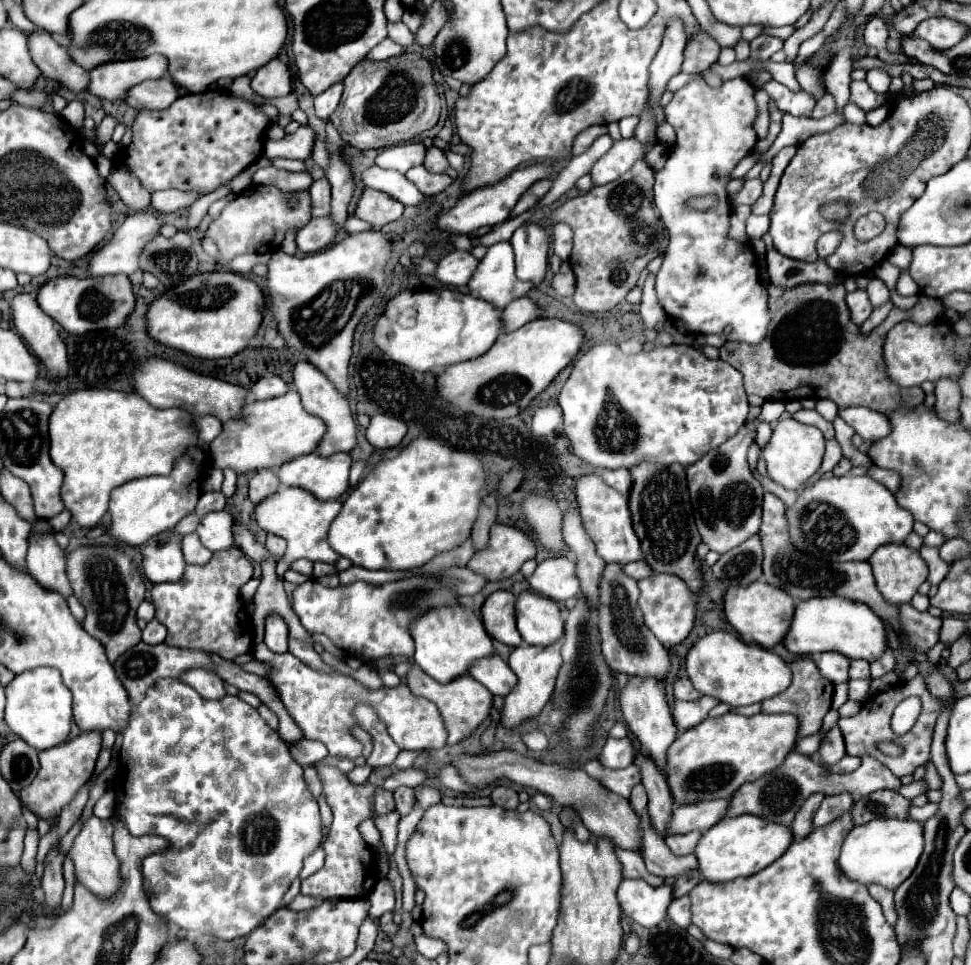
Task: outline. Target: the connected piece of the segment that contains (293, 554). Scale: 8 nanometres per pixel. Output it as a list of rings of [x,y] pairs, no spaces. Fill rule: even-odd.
[[[291,486],[279,488],[277,494],[265,498],[265,502],[257,504],[257,510],[255,510],[257,524],[265,532],[277,534],[277,536],[287,540],[287,554],[277,564],[277,574],[281,578],[283,578],[283,572],[291,566],[291,562],[295,562],[299,558],[307,558],[311,562],[327,562],[327,564],[335,564],[339,560],[337,552],[327,542],[329,526],[335,520],[335,516],[339,514],[339,510],[341,510],[341,502],[337,502],[337,500],[319,500],[309,490],[291,488]]]

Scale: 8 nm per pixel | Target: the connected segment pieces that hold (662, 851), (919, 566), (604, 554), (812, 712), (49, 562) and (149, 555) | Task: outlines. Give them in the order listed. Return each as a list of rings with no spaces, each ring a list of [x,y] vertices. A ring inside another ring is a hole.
[[[641,814],[641,826],[643,826],[641,856],[643,856],[647,870],[651,874],[661,876],[661,878],[677,878],[677,876],[683,876],[687,872],[699,872],[699,862],[697,862],[695,854],[675,856],[665,846],[665,840],[653,832],[647,814]]]
[[[885,544],[869,558],[877,590],[889,604],[911,602],[917,588],[927,580],[923,558],[905,544]]]
[[[585,474],[577,480],[575,486],[575,496],[579,504],[579,512],[583,518],[583,528],[595,542],[597,554],[605,562],[615,562],[615,564],[627,564],[635,560],[645,560],[641,552],[639,538],[633,530],[633,520],[631,520],[631,510],[629,510],[629,498],[613,490],[609,484],[603,482],[601,476],[597,474]]]
[[[799,658],[791,664],[791,670],[793,670],[793,682],[791,686],[765,700],[761,706],[761,712],[765,714],[777,714],[777,712],[789,712],[789,714],[795,714],[799,718],[799,736],[811,736],[811,734],[817,734],[821,724],[823,724],[823,716],[827,714],[827,710],[831,708],[831,698],[833,698],[833,684],[823,678],[815,666],[815,662],[811,658]]]
[[[45,534],[39,540],[29,542],[27,552],[27,570],[37,580],[39,586],[45,586],[49,592],[57,592],[63,598],[73,594],[73,588],[65,574],[65,552],[57,546],[53,534]]]
[[[165,530],[143,548],[143,572],[153,584],[181,580],[187,566],[181,552],[181,542],[183,534]]]

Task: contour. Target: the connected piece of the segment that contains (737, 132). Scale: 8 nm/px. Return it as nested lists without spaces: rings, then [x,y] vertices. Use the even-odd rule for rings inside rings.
[[[703,78],[691,80],[687,86],[673,94],[673,100],[665,108],[667,122],[675,128],[677,138],[669,150],[665,166],[655,172],[655,206],[661,214],[665,228],[669,230],[669,246],[665,250],[665,258],[661,270],[657,274],[655,290],[657,298],[667,316],[681,320],[693,334],[723,334],[725,326],[731,326],[731,334],[727,340],[759,344],[769,335],[771,310],[769,310],[769,294],[765,292],[757,268],[757,258],[751,246],[743,240],[727,238],[729,232],[729,216],[731,204],[727,198],[727,182],[731,180],[731,172],[737,162],[753,152],[757,144],[757,134],[753,130],[753,120],[759,114],[759,106],[753,98],[755,88],[749,80],[727,80],[719,88],[711,88]],[[715,194],[719,204],[707,212],[687,210],[685,202],[693,196]]]

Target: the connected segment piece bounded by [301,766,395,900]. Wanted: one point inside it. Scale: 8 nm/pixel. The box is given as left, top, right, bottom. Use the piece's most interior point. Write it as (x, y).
(348, 872)

